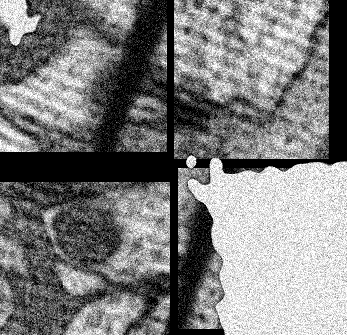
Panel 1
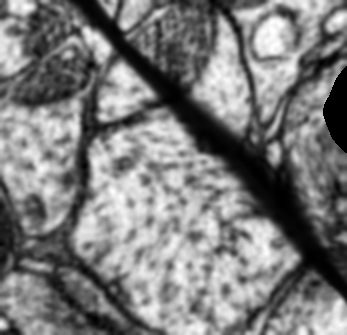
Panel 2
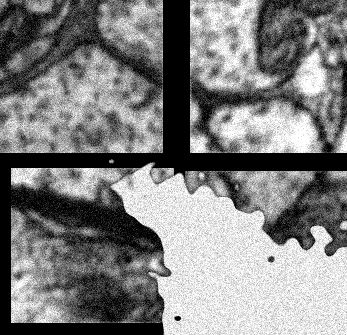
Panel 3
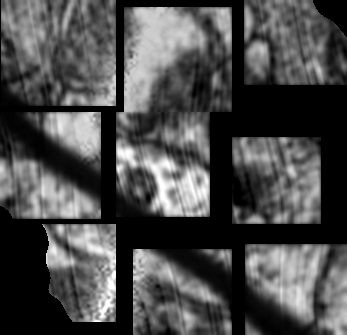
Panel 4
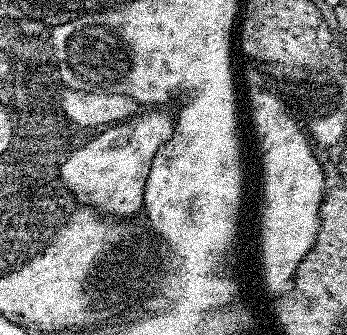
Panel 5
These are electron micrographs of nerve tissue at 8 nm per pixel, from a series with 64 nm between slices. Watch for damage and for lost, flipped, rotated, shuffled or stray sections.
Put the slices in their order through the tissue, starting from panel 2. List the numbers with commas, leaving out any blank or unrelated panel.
2, 3, 4, 1, 5

